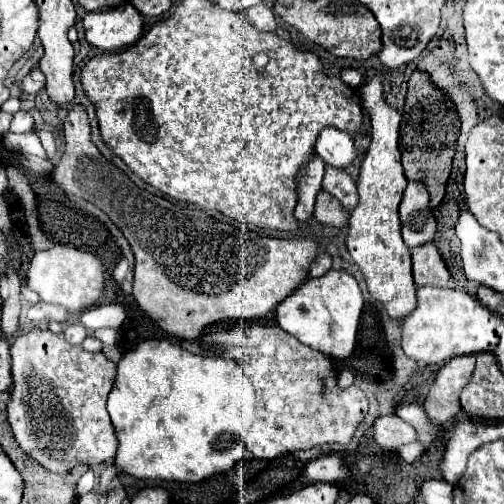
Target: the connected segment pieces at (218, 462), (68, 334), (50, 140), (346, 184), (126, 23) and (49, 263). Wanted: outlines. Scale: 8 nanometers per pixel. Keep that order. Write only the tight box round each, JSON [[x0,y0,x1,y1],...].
[[107,339,255,483],[65,323,87,345],[37,129,55,157],[321,167,359,211],[83,3,143,51],[25,245,105,311]]

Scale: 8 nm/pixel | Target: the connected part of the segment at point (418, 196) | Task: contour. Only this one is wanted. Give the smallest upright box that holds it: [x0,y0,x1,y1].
[399,181,435,249]

